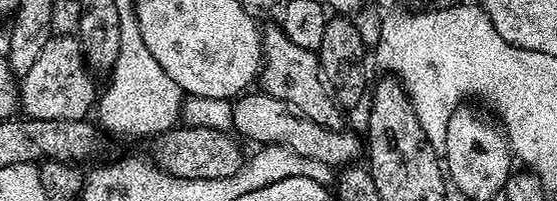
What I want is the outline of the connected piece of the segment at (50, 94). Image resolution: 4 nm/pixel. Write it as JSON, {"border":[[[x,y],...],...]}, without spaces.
{"border":[[[52,34],[51,40],[41,49],[29,73],[21,76],[19,102],[24,116],[33,119],[87,119],[97,103],[97,87],[90,67],[83,60],[83,50],[74,34]]]}

